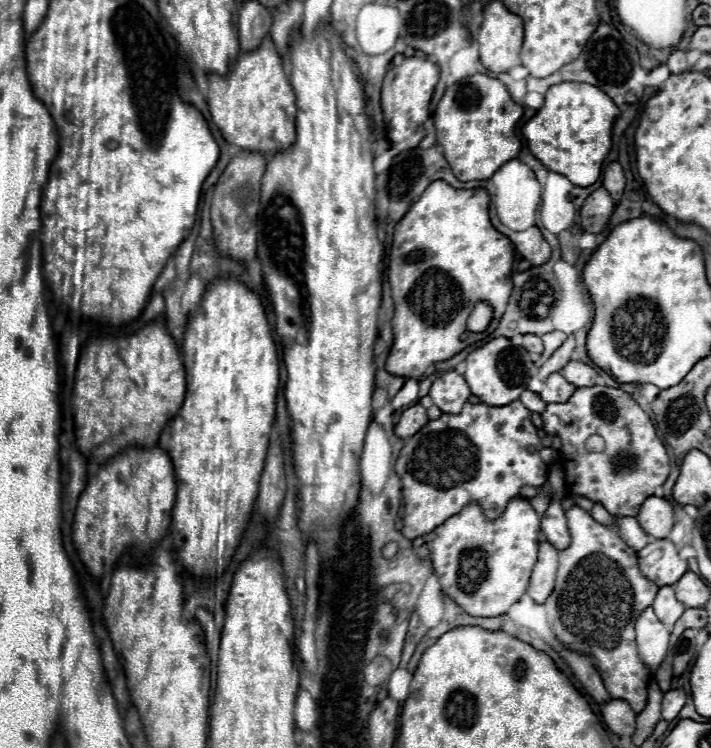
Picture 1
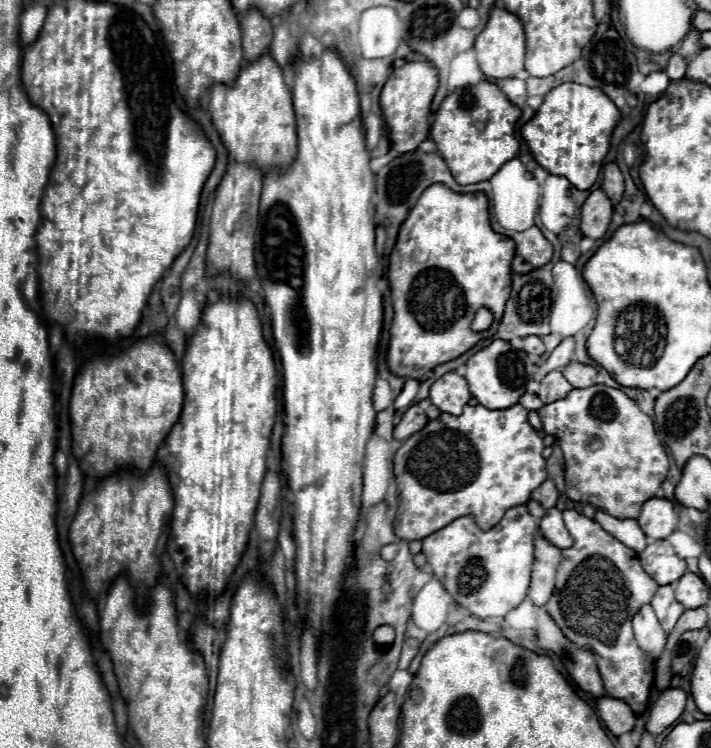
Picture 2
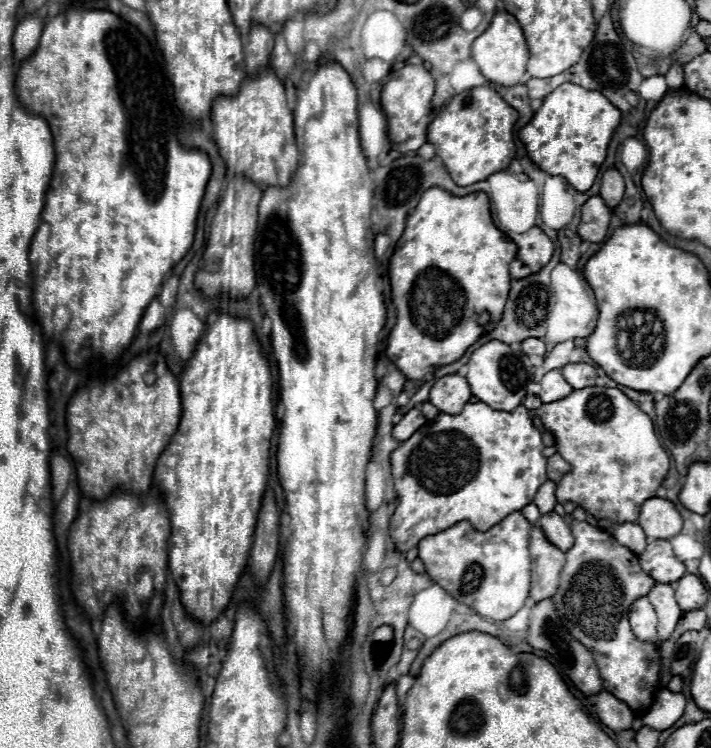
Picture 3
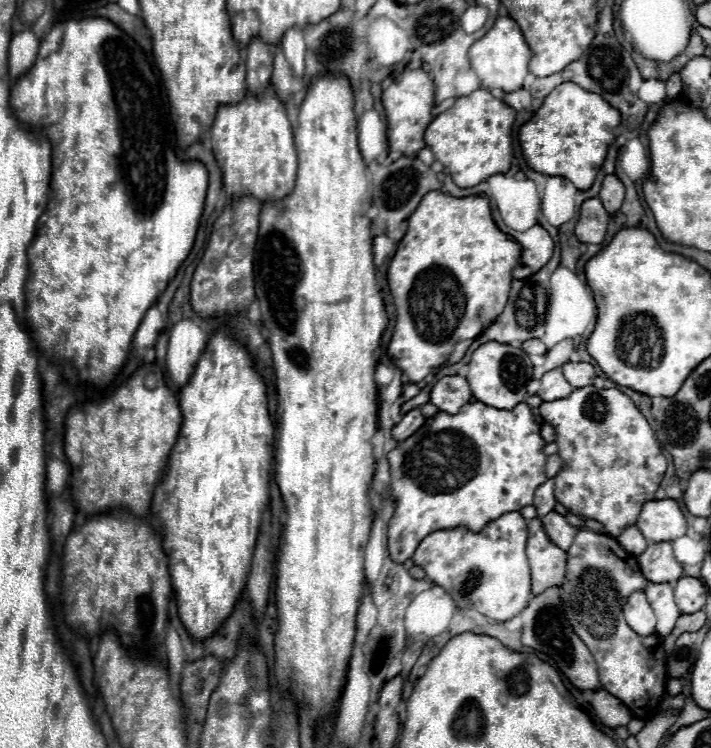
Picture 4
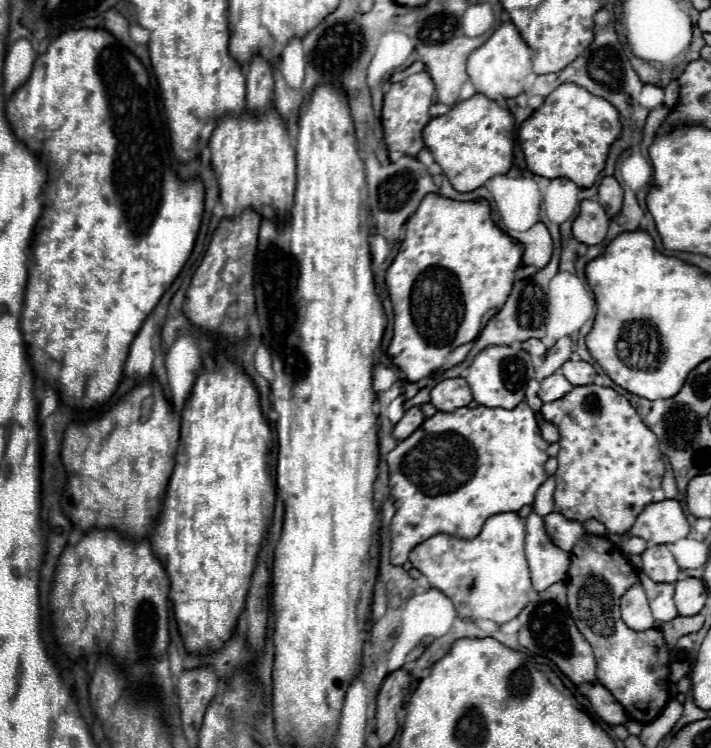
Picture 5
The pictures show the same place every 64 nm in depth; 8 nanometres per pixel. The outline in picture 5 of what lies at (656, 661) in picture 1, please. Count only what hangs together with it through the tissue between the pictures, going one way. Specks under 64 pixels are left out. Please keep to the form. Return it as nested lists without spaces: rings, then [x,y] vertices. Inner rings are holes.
[[[634,584],[632,588],[628,588],[628,592],[622,596],[620,600],[620,612],[622,612],[622,620],[632,628],[632,630],[650,630],[654,628],[654,616],[650,612],[646,594],[642,584]]]

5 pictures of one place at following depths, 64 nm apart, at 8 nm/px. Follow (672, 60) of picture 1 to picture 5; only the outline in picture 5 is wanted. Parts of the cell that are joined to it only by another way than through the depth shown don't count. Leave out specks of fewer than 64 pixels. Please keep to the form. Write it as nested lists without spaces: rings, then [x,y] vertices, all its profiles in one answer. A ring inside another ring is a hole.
[[[676,80],[664,88],[664,106],[666,108],[674,108],[678,104],[678,92],[680,92],[680,86]]]

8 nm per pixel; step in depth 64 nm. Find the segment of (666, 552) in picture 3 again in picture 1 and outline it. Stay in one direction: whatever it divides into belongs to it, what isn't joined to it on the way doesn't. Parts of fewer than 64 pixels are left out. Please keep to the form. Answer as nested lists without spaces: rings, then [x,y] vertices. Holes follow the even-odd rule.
[[[666,538],[652,540],[638,552],[638,560],[642,574],[656,586],[672,586],[688,570],[688,562],[678,556],[676,546]]]

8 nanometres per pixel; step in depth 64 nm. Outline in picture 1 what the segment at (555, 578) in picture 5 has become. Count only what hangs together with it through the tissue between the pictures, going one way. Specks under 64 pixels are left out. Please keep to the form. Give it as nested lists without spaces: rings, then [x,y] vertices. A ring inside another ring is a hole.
[[[540,542],[538,560],[534,564],[530,586],[528,586],[528,596],[534,602],[544,604],[546,598],[552,594],[556,568],[558,568],[558,550],[548,542]]]

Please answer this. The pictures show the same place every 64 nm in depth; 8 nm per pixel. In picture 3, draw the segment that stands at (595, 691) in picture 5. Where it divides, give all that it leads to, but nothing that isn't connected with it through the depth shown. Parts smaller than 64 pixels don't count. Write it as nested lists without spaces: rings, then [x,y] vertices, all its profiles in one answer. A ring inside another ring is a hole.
[[[602,690],[600,694],[587,695],[586,699],[596,708],[600,722],[612,728],[614,732],[628,730],[636,718],[634,712],[622,700],[616,700],[616,696],[612,696],[606,690]]]

